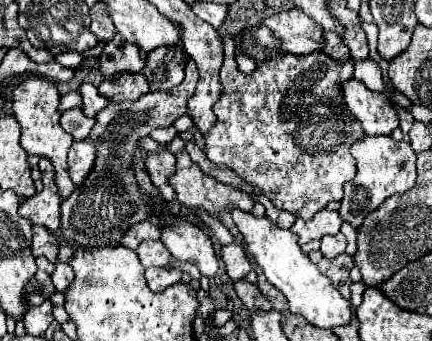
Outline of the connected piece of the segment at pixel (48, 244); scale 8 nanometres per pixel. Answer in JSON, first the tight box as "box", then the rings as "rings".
{"box":[32,227,60,263],"rings":[[[32,227],[34,231],[34,239],[32,239],[32,253],[34,257],[44,255],[48,261],[56,263],[58,261],[58,251],[60,251],[60,243],[58,239],[52,235],[52,231],[44,229],[44,227]]]}

